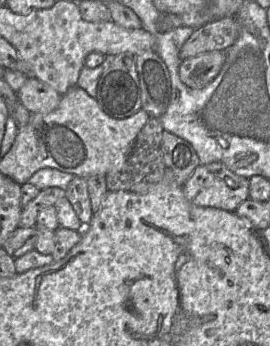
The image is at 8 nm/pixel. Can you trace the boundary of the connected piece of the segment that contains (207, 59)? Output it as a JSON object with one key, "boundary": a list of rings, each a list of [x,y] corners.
{"boundary":[[[222,50],[208,51],[181,60],[178,68],[180,80],[192,89],[201,89],[219,73],[225,60]]]}

